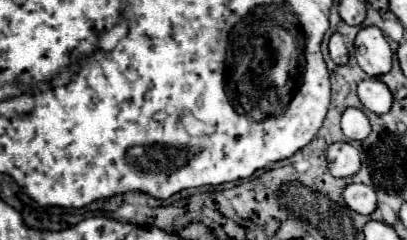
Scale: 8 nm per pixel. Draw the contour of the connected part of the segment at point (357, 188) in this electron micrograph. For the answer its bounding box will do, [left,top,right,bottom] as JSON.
[343,184,377,214]

